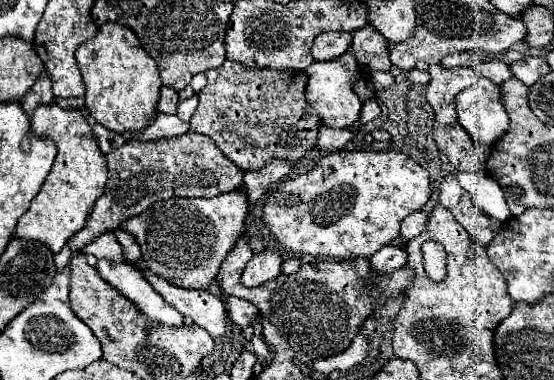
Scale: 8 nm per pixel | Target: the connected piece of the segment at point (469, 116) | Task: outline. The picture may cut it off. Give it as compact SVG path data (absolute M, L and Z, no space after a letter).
M484 77L456 95L458 125L482 145L494 145L508 129L508 111L504 109L500 87Z

